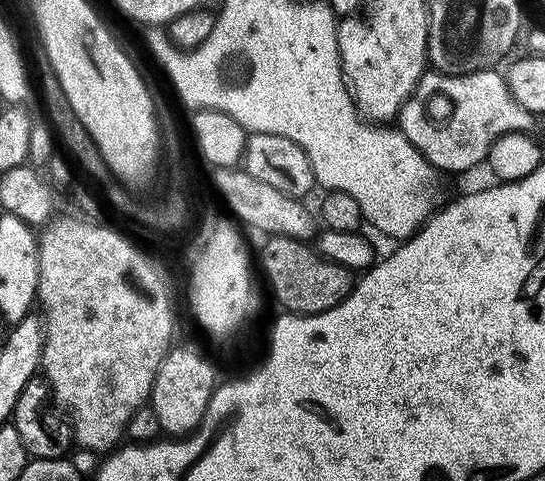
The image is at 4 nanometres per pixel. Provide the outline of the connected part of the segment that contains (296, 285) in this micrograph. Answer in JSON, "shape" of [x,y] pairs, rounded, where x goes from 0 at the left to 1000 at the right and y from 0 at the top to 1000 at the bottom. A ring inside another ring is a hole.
{"shape":[[[499,489],[488,491],[484,495],[486,501],[479,509],[479,559],[475,551],[475,568],[479,574],[479,568],[483,574],[486,574],[486,584],[490,590],[494,590],[494,601],[497,607],[503,609],[505,615],[508,615],[508,626],[512,632],[517,634],[519,640],[517,644],[528,647],[532,653],[538,655],[565,655],[571,651],[591,651],[593,647],[600,647],[607,638],[615,638],[624,630],[635,613],[644,607],[644,603],[650,597],[651,590],[651,576],[642,561],[633,559],[624,551],[622,547],[615,547],[613,543],[604,543],[598,538],[598,534],[589,532],[587,526],[580,524],[576,518],[576,511],[572,507],[561,505],[558,499],[547,497],[543,493],[503,493]]]}

